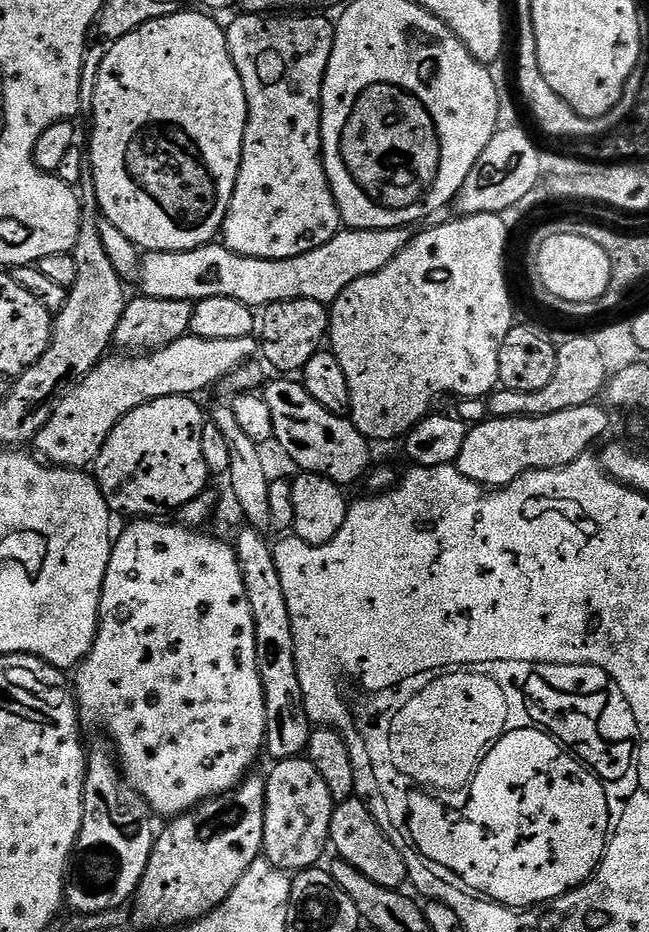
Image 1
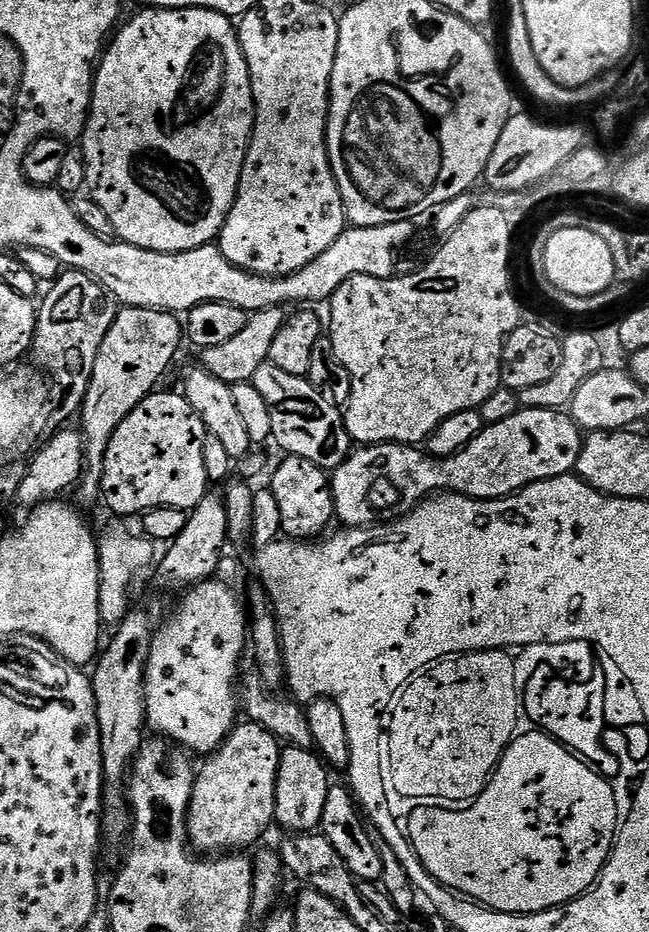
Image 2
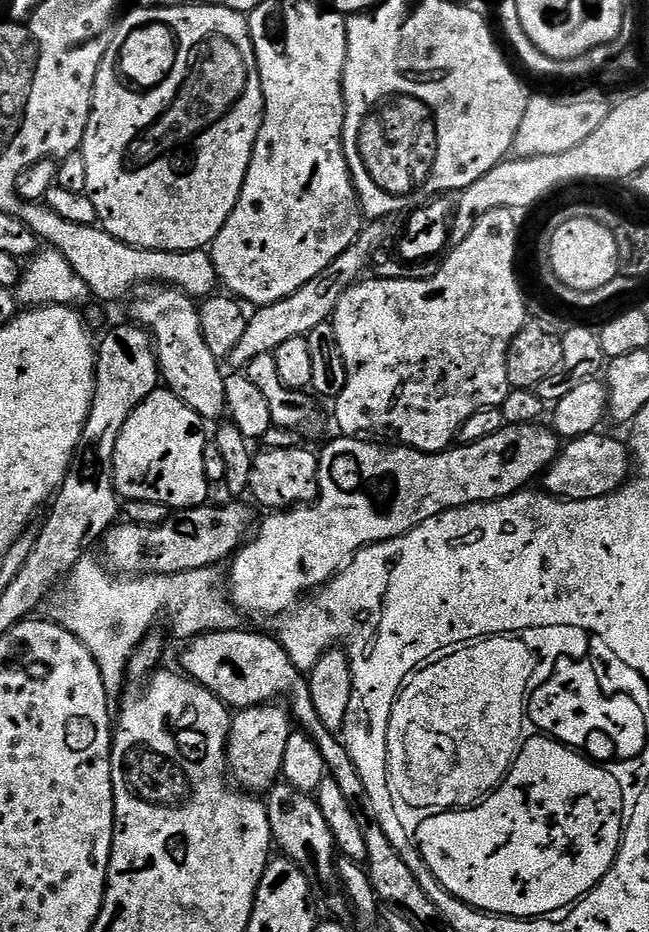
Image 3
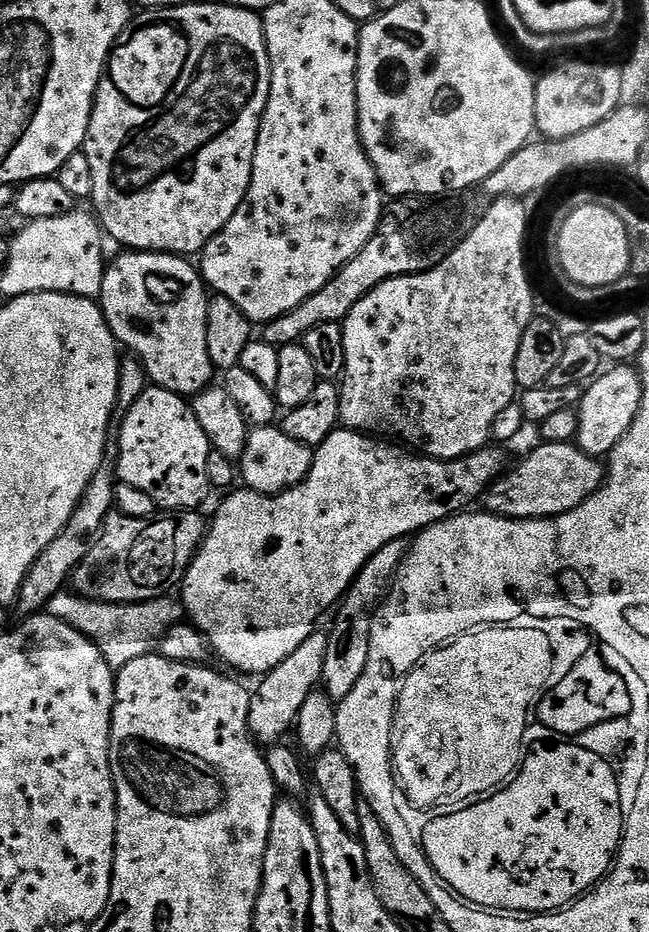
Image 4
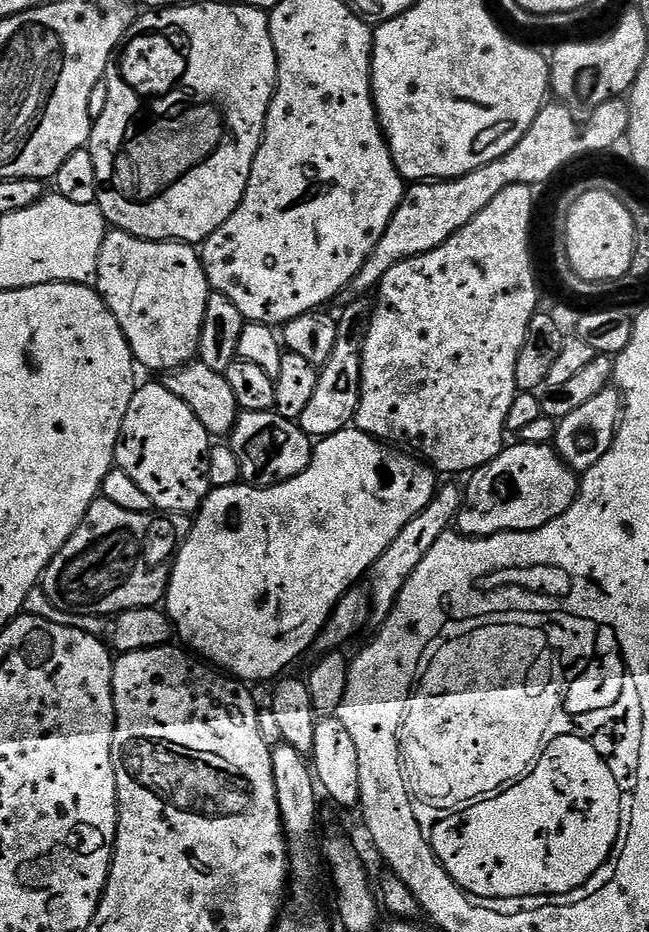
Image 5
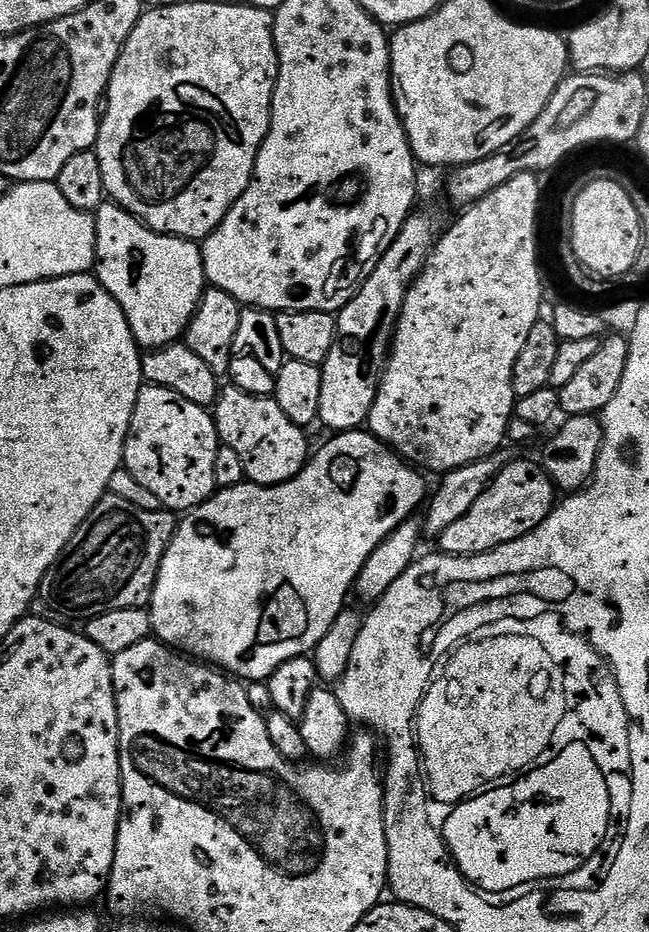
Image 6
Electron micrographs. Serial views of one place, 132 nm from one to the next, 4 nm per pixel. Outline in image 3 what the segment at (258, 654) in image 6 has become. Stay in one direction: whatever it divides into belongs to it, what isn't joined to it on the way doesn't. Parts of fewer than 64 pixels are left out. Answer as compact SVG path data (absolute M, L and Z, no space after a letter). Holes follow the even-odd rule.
M531 424L505 426L498 430L498 434L482 438L482 442L460 444L449 448L447 452L416 452L403 446L381 446L367 440L335 438L318 456L318 499L307 506L265 515L268 517L264 520L264 526L260 530L258 528L240 551L231 557L232 573L226 576L231 603L248 616L291 613L301 597L323 588L357 552L368 545L404 536L448 508L487 504L490 500L501 500L504 496L527 489L531 485L528 483L536 475L537 479L556 460L562 447L561 437L551 427L539 428Z

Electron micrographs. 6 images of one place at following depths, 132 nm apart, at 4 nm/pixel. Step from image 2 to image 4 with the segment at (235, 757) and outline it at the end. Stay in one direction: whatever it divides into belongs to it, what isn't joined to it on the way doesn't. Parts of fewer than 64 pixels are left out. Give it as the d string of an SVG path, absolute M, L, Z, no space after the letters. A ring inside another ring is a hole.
M316 630L312 635L290 654L290 658L282 658L278 666L274 666L269 672L263 673L260 685L256 692L251 693L250 714L248 725L252 731L253 740L264 746L271 746L285 739L284 735L293 731L298 710L302 710L302 702L310 698L312 692L317 691L322 678L322 662L326 658L327 631Z

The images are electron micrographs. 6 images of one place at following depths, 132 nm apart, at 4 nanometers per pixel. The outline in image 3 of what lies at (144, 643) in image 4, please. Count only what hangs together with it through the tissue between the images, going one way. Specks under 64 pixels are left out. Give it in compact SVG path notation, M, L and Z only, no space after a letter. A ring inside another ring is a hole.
M86 555L76 563L66 580L68 589L50 616L55 623L62 624L66 631L78 637L86 650L90 650L109 698L116 696L120 683L125 683L134 650L153 631L152 623L164 611L172 615L173 630L185 638L237 627L237 609L230 606L229 593L215 567L179 572L176 576L112 580L113 573L107 567L99 568L92 559L91 555Z

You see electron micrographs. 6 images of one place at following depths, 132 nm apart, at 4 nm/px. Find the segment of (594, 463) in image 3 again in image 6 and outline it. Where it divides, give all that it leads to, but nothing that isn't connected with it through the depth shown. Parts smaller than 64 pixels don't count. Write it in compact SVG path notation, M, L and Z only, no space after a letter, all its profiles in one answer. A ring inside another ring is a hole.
M513 459L492 479L484 493L454 526L438 537L439 551L449 556L477 556L506 542L521 540L552 513L558 492L539 463Z

